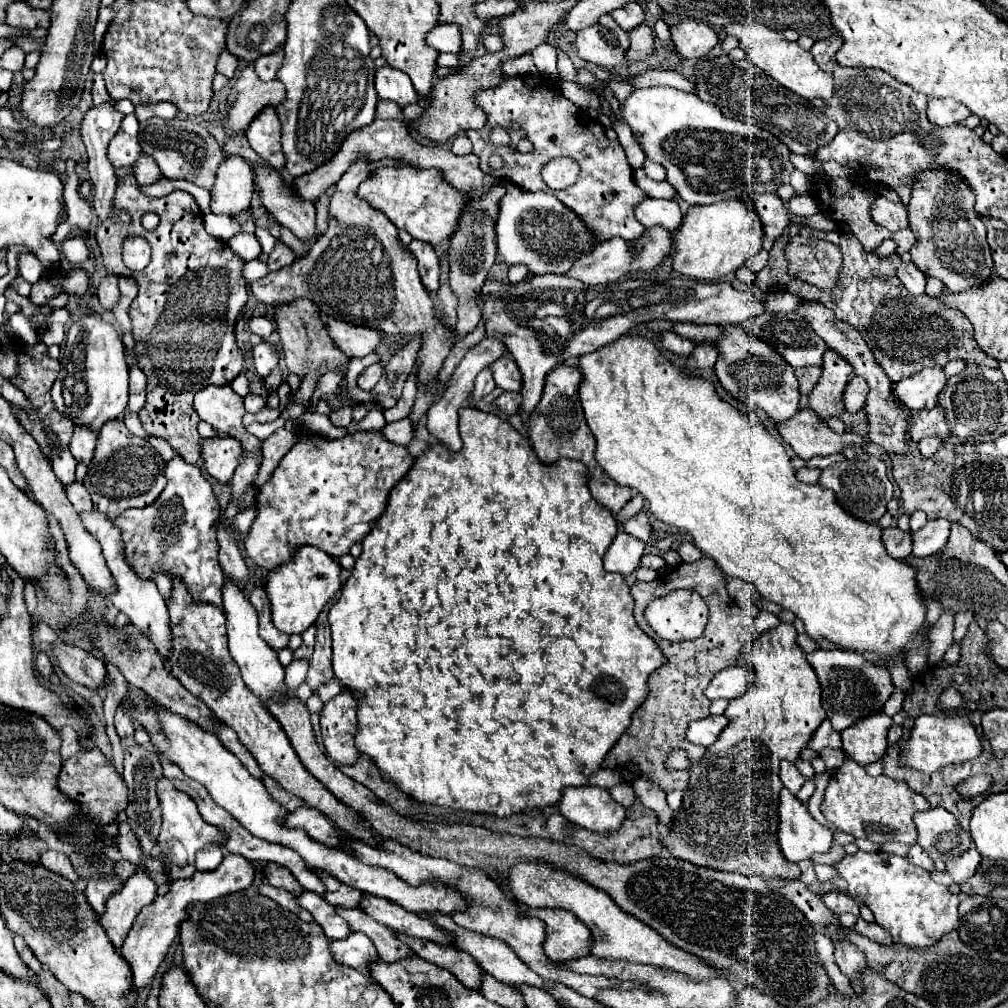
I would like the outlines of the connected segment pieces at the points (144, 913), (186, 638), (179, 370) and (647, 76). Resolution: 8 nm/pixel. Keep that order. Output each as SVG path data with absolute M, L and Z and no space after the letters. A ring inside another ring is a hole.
M227 854L223 858L223 862L217 866L217 870L195 872L187 880L175 880L165 896L157 896L157 900L153 904L149 904L147 908L143 908L139 912L129 936L125 938L123 948L121 948L121 956L133 972L133 992L137 994L137 998L145 996L143 992L149 988L149 982L153 980L159 964L163 962L171 942L179 934L179 924L183 920L187 920L187 916L189 916L187 914L189 904L211 902L219 896L227 896L227 894L233 894L235 890L243 890L247 886L251 886L253 876L255 876L255 868L251 866L249 860L245 860L243 856L237 856L237 854Z
M179 578L171 580L171 598L167 600L167 608L169 608L169 626L173 634L173 648L167 658L171 674L189 692L193 692L193 696L203 700L221 722L225 722L229 728L237 732L239 742L245 744L245 748L253 754L259 768L267 776L277 780L283 790L287 790L289 794L301 798L307 806L325 814L345 832L353 832L353 836L369 836L369 832L373 832L369 824L365 824L361 816L357 816L351 808L345 808L345 804L337 802L331 796L331 792L323 788L323 784L303 768L281 724L277 724L277 720L271 716L265 704L253 692L249 692L249 688L245 688L241 672L237 672L237 664L233 664L229 648L225 648L223 612L213 604L195 602Z
M125 176L117 186L113 206L117 210L125 210L127 214L131 214L133 222L123 224L117 220L103 220L97 224L95 238L101 248L107 272L115 272L117 276L131 276L139 284L139 294L129 308L129 316L133 322L135 352L139 354L141 370L147 374L147 400L145 406L139 410L139 420L145 432L167 440L175 452L179 452L185 460L195 464L201 456L201 436L197 432L199 416L193 410L195 392L205 384L229 384L245 368L243 352L239 350L233 332L237 316L243 310L249 294L249 284L243 278L245 260L241 260L229 248L227 242L217 240L205 232L203 214L195 198L187 192L173 192L165 198L149 198L139 190L137 180L133 176ZM145 212L155 212L159 216L159 226L155 230L145 230L141 226L141 216ZM127 234L141 234L151 244L153 256L143 272L131 272L129 268L125 268L121 260L121 240Z
M649 70L641 76L633 76L629 78L631 84L635 84L637 88L647 88L647 86L671 86L671 88L677 88L677 90L683 90L683 92L693 92L695 90L695 84L677 74L677 72L667 72L667 70Z

